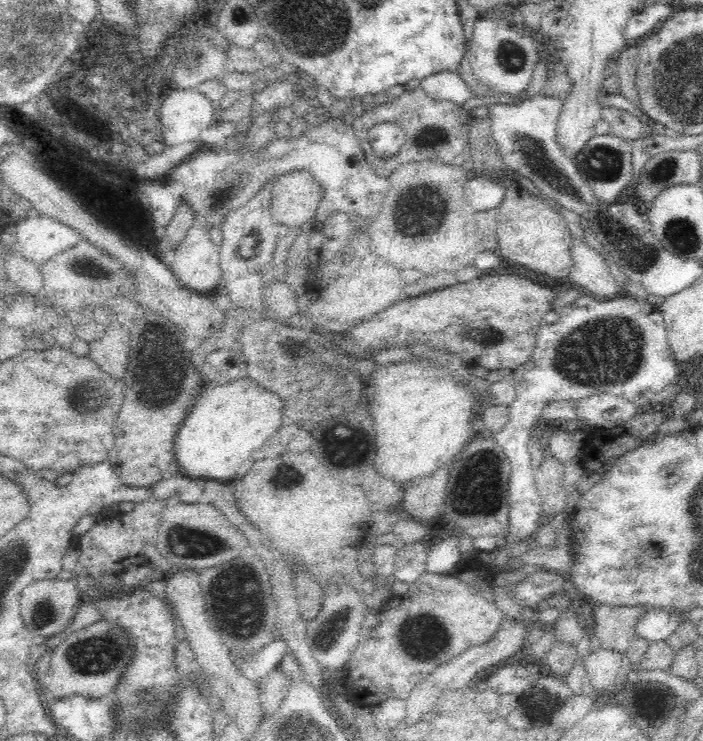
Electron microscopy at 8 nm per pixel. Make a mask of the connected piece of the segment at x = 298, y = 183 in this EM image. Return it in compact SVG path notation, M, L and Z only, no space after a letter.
M306 170L288 172L273 180L272 218L278 224L300 226L316 216L326 188Z

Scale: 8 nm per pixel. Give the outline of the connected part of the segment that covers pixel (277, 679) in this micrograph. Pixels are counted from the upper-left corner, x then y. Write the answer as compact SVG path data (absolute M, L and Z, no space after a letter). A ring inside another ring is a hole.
M276 667L264 679L258 683L260 699L263 705L260 709L264 715L270 716L281 705L281 702L289 695L294 685L292 677L282 673L279 667ZM272 713L272 714L271 714Z

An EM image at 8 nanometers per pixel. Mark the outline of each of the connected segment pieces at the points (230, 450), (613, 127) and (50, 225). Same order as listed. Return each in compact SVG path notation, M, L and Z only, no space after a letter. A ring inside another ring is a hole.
M247 376L238 378L220 386L207 384L199 391L193 407L183 420L180 430L176 433L175 459L178 471L188 478L203 478L216 482L230 482L238 478L238 468L252 456L254 450L262 448L264 442L280 428L280 418L284 401L271 391L258 387Z
M604 107L601 109L601 118L609 124L610 132L614 136L632 142L646 133L659 134L646 123L642 123L633 113L618 109L617 107Z
M46 216L24 218L16 226L16 248L28 261L42 266L48 262L48 248L70 248L70 232L62 222Z

